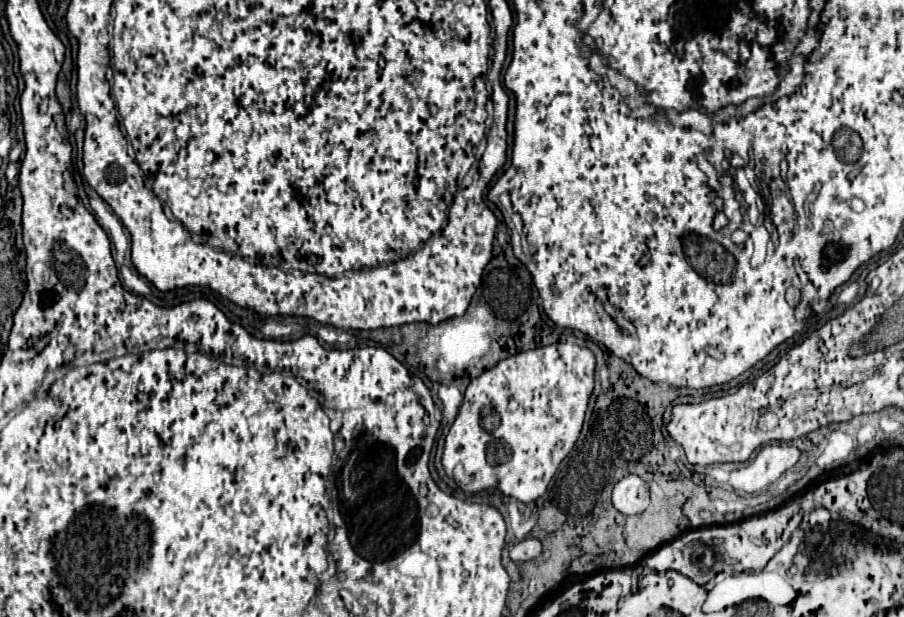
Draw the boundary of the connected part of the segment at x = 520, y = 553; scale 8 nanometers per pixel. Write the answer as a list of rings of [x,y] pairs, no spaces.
[[[527,537],[519,543],[515,543],[509,551],[511,559],[517,561],[517,563],[523,563],[523,561],[529,561],[529,559],[535,559],[537,555],[541,555],[541,541],[535,539],[535,537]]]

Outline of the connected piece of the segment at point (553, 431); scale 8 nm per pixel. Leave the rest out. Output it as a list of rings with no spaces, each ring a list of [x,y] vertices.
[[[555,343],[507,357],[493,369],[485,371],[481,377],[473,379],[465,391],[459,415],[445,439],[441,459],[445,473],[451,479],[455,479],[461,485],[461,489],[471,493],[499,487],[505,495],[515,497],[523,503],[531,503],[537,497],[541,497],[549,481],[553,479],[559,463],[569,455],[581,433],[587,401],[593,392],[593,373],[595,357],[587,347],[579,347],[575,343]]]

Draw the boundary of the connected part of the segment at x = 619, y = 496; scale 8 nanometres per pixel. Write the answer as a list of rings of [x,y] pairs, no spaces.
[[[637,475],[623,477],[613,487],[613,505],[623,515],[637,515],[649,507],[649,487]]]

